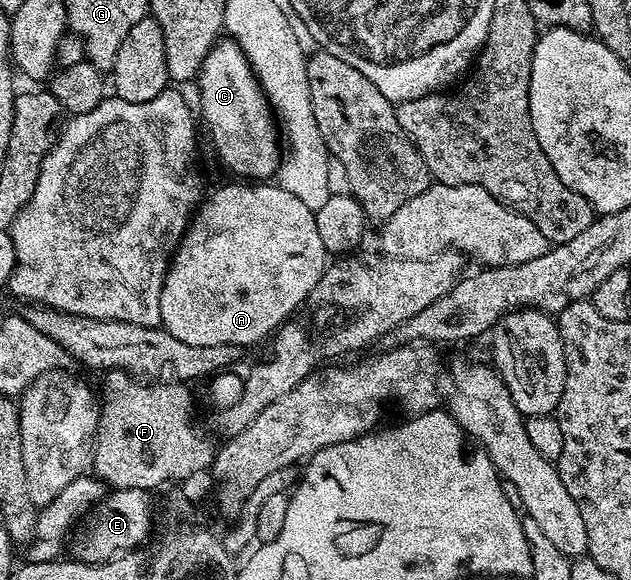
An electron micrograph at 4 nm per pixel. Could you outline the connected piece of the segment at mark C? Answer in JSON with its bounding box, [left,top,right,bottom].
[198,39,282,183]

